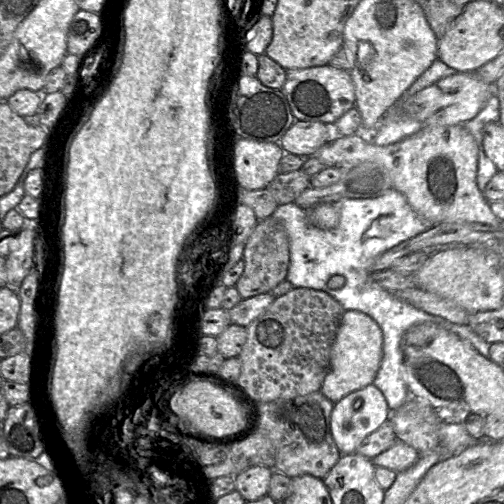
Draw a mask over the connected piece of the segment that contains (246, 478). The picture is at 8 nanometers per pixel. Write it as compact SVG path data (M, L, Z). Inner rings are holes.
M252 466L235 476L235 490L246 502L268 495L273 470L265 466Z

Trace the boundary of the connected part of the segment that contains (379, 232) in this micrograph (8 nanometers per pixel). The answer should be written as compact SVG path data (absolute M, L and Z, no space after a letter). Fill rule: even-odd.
M391 188L374 198L350 198L334 202L339 210L336 228L324 230L309 221L309 213L295 201L279 205L272 217L285 228L290 241L290 264L286 280L294 287L311 288L328 293L344 310L368 314L383 332L383 357L373 384L384 394L389 408L399 408L410 393L404 381L401 351L403 334L413 325L432 322L470 342L484 357L489 358L490 344L475 333L468 324L455 324L426 313L383 289L371 278L369 267L382 253L426 231L433 226L409 204L403 193Z

